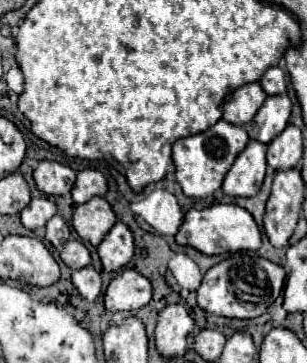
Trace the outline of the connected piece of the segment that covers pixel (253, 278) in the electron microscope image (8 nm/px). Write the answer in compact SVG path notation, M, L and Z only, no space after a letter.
M235 253L205 273L201 287L197 289L197 303L201 309L215 315L251 319L267 311L267 307L279 297L283 283L285 283L285 269L281 265L263 257L257 257L257 261L249 263L245 261L243 253Z

